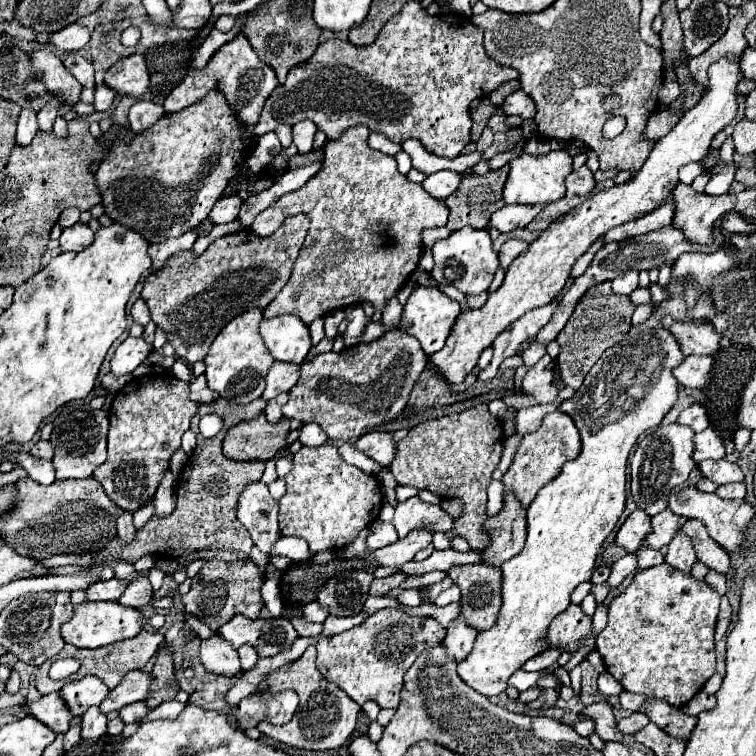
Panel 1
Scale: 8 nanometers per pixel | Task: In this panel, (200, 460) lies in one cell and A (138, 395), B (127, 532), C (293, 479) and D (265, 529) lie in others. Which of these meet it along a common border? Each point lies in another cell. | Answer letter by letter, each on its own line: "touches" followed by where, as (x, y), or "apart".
A: touches (192, 416)
B: touches (127, 541)
C: apart
D: touches (236, 512)

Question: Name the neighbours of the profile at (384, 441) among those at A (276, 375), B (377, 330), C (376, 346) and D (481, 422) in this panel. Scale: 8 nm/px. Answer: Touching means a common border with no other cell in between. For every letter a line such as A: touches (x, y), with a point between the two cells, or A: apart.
A: apart
B: apart
C: touches (362, 434)
D: touches (395, 455)

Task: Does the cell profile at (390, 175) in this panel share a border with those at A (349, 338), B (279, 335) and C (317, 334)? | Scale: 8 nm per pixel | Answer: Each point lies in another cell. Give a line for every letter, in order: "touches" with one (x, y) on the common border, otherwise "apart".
A: touches (352, 304)
B: touches (289, 314)
C: touches (315, 319)

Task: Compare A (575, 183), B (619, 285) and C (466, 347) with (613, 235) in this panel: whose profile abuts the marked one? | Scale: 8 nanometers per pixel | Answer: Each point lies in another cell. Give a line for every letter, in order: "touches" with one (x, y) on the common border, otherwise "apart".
A: apart
B: apart
C: touches (620, 224)

